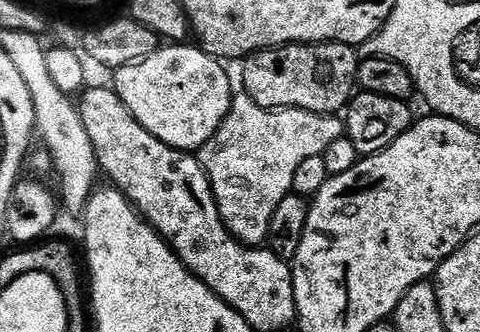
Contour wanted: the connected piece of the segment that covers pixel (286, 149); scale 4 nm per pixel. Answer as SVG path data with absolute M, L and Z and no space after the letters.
M239 95L231 102L231 109L219 132L198 150L197 156L211 184L211 193L219 208L223 226L236 241L247 247L259 247L266 242L273 211L281 199L292 196L293 174L305 159L322 157L323 152L337 138L344 136L345 125L338 116L310 113L300 109L262 109L246 95Z

